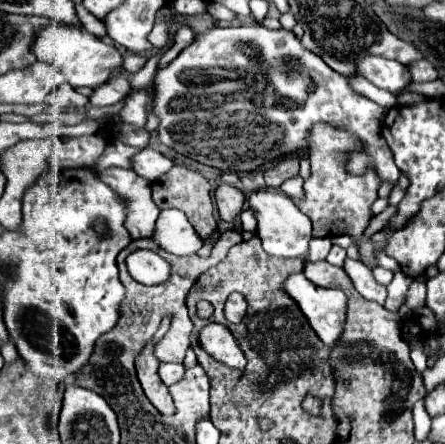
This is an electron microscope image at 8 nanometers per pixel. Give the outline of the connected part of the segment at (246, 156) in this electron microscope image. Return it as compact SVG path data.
M260 25L212 27L210 31L196 35L192 45L188 45L166 69L160 69L154 75L154 87L154 113L160 117L160 141L202 165L218 171L250 173L270 161L294 153L308 153L308 131L316 123L328 123L354 133L358 139L358 147L348 153L346 161L346 171L350 175L374 171L382 183L390 183L392 187L398 183L400 171L392 161L386 139L382 139L386 109L358 95L342 75L330 69L318 55L304 49L292 31L272 31Z

